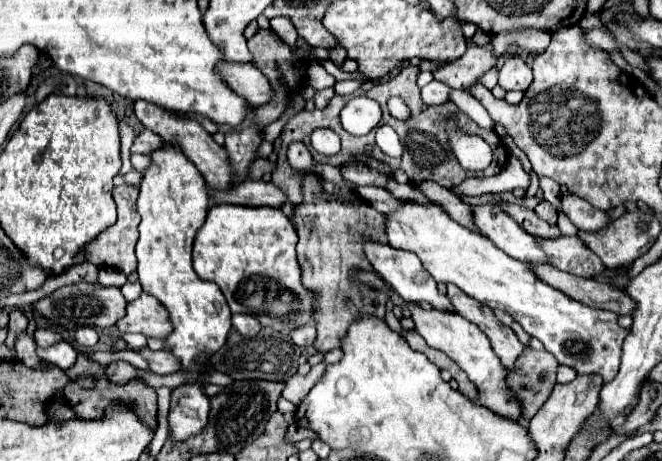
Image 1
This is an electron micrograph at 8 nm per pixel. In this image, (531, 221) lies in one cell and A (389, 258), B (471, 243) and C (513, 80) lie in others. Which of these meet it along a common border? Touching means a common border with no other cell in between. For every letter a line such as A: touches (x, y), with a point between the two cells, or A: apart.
A: apart
B: apart
C: apart

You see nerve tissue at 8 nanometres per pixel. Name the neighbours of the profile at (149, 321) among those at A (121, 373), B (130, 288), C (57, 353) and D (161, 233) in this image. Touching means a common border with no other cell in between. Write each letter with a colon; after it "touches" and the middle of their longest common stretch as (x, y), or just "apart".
A: apart
B: touches (135, 298)
C: apart
D: touches (167, 313)

